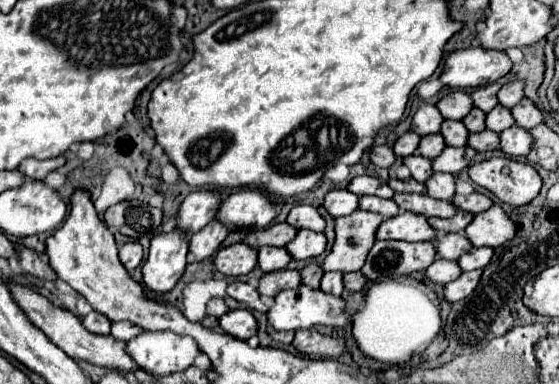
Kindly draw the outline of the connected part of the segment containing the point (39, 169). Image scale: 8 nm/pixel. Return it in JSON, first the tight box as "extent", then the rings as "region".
{"extent":[20,156,66,180],"region":[[[60,156],[60,158],[52,158],[48,162],[36,162],[36,158],[28,158],[28,162],[22,162],[20,164],[20,170],[26,174],[26,178],[34,178],[34,180],[44,180],[48,172],[60,168],[66,164],[66,158]]]}

